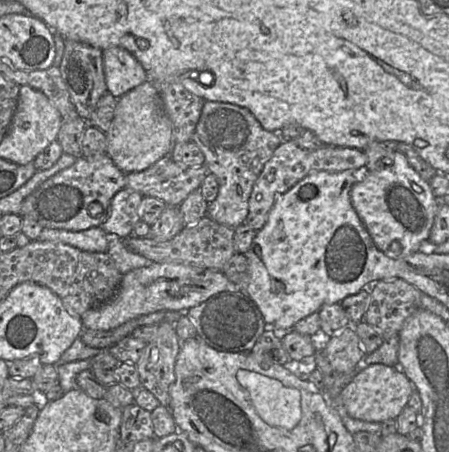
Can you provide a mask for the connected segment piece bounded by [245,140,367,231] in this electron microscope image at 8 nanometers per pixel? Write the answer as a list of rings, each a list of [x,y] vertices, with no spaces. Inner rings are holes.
[[[283,140],[275,149],[272,157],[265,163],[263,170],[255,181],[249,197],[249,212],[245,224],[259,231],[266,223],[269,211],[277,197],[311,172],[316,171],[362,171],[365,170],[367,157],[363,150],[350,147],[323,145],[318,149],[305,149],[294,140]]]

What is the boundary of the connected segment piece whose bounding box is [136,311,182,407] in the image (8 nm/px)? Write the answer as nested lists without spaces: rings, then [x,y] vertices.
[[[166,311],[166,319],[158,324],[156,338],[147,343],[136,362],[142,386],[165,407],[170,407],[170,387],[175,381],[175,364],[182,343],[175,329],[180,314]]]

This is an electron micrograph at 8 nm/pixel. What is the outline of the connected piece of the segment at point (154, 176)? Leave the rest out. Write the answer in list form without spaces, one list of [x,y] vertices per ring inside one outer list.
[[[164,156],[143,171],[125,174],[125,187],[178,207],[191,192],[200,189],[208,173],[204,164],[185,166]]]

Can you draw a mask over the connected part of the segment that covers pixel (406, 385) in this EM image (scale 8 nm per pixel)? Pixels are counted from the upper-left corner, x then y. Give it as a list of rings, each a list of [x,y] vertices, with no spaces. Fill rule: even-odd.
[[[381,363],[367,366],[345,386],[337,397],[336,407],[350,417],[367,422],[382,423],[396,419],[407,406],[415,388],[399,367]]]

